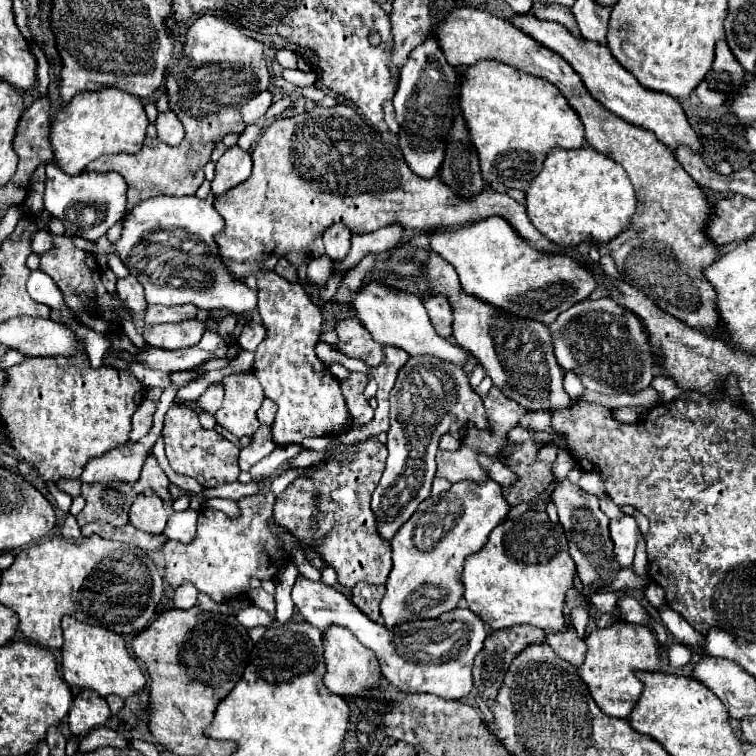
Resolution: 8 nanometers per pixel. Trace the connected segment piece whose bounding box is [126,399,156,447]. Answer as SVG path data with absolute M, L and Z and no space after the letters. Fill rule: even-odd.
M148 399L142 401L142 405L138 407L138 411L132 417L132 431L130 431L130 439L128 439L128 447L138 443L144 435L148 435L148 431L152 429L152 415L156 411L154 403L148 403Z

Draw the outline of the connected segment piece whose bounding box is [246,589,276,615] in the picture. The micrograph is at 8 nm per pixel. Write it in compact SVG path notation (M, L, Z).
M250 589L250 593L248 593L246 597L248 597L254 605L258 605L260 609L264 609L266 613L270 613L270 615L276 613L276 601L274 601L274 597L268 595L264 589L260 589L260 591Z

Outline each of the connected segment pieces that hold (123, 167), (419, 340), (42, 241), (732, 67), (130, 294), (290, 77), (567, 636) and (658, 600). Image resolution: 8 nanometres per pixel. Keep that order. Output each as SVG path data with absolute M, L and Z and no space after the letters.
M206 13L200 19L196 19L186 31L184 55L186 55L186 61L182 61L180 65L178 63L170 65L168 75L166 75L166 89L168 89L170 109L180 117L180 121L184 123L184 129L186 129L186 137L180 143L180 147L168 147L168 145L162 145L158 139L146 137L144 147L142 147L140 153L134 153L134 155L128 155L128 153L106 155L106 157L100 157L100 159L92 161L84 169L84 171L98 171L98 173L116 171L126 179L126 183L128 183L128 201L126 201L124 219L144 199L158 197L158 195L170 195L170 197L194 195L198 191L198 187L202 185L202 181L204 181L202 167L210 161L210 155L212 155L212 149L214 149L216 141L224 139L224 135L228 135L228 133L242 133L244 131L246 125L240 117L242 103L270 87L272 77L270 77L270 71L268 71L268 61L266 61L266 45L258 39L248 37L246 33L242 33L240 27L236 27L232 21L228 21L224 17Z
M374 281L374 283L368 283L366 287L362 287L358 297L352 299L352 307L356 309L358 319L364 323L364 327L372 333L372 337L378 343L400 347L408 355L432 355L432 357L438 357L442 361L454 363L462 369L468 365L468 359L472 357L472 353L468 349L464 349L456 343L450 343L448 339L440 337L434 331L432 321L426 313L426 307L418 295L402 293L402 291L390 289L390 287Z
M44 227L44 229L38 231L36 235L32 235L32 251L42 255L42 253L48 251L48 249L52 249L52 233L50 233L48 227Z
M718 41L714 65L696 87L696 95L706 107L720 107L730 95L740 91L744 77L746 77L746 71L734 59L728 43Z
M126 277L126 279L118 279L116 283L116 295L122 299L122 303L134 311L140 313L146 309L146 299L144 299L144 289L140 287L140 283L136 281L136 277Z
M284 69L282 71L282 77L292 83L292 85L298 85L298 87L314 87L316 83L316 71L310 71L310 73L302 73L302 71L292 71L292 69Z
M570 627L564 633L562 631L560 633L552 633L552 635L548 635L546 641L550 643L550 647L554 651L558 651L558 655L562 655L564 659L572 661L576 667L580 667L584 663L588 647L586 647L586 641L576 635L576 629Z
M650 583L650 587L646 589L646 597L650 601L650 605L656 609L656 607L662 607L666 603L666 597L664 597L664 589L658 585L658 583Z

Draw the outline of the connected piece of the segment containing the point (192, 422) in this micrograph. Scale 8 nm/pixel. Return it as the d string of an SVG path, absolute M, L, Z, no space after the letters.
M172 405L166 413L162 435L166 443L166 457L176 473L194 477L202 487L218 487L238 479L238 445L222 437L218 431L206 431L200 425L198 413L194 409L186 405Z

